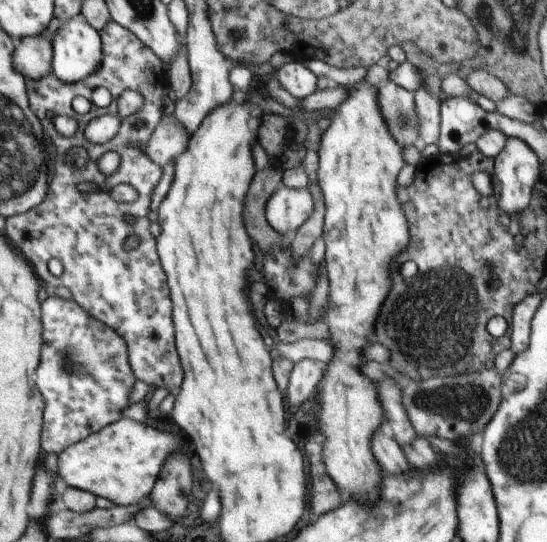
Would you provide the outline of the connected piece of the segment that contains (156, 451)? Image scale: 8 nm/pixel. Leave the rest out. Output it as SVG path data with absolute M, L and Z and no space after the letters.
M129 417L120 418L58 454L57 478L66 487L88 491L118 506L130 506L148 498L155 485L154 476L158 478L166 456L176 452L178 446L180 440L172 434L152 430Z

